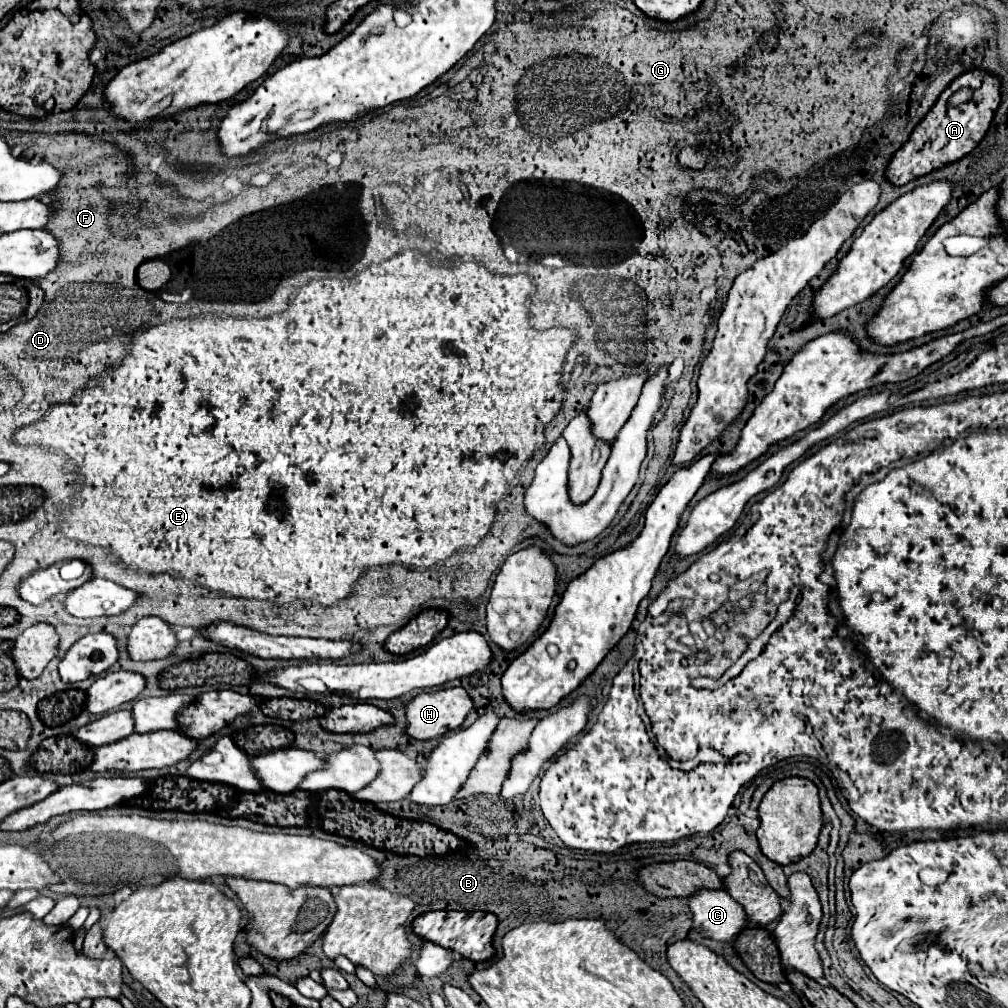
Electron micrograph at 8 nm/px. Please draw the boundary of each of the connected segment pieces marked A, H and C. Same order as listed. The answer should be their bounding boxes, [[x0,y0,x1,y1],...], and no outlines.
[[885,69,1001,185],[405,687,473,741],[689,893,747,941]]

